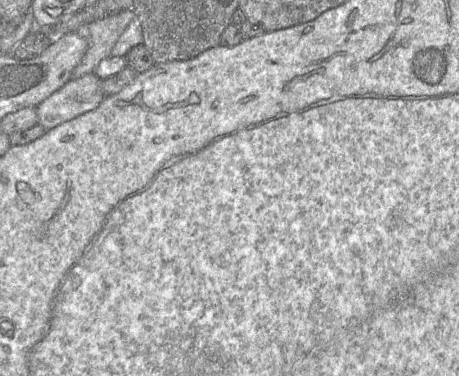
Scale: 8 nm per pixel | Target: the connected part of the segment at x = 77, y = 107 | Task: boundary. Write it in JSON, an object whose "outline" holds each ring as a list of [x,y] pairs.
{"outline":[[[93,72],[71,79],[37,105],[38,124],[47,132],[96,109],[104,98],[101,79]]]}

